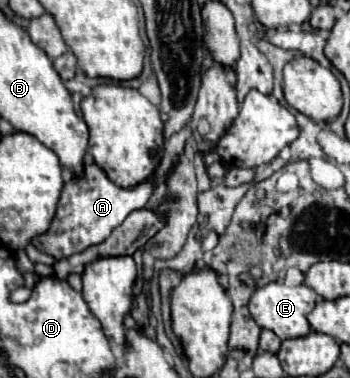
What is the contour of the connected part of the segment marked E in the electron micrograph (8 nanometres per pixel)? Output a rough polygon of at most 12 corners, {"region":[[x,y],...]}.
{"region":[[269,282],[255,290],[249,310],[281,340],[311,330],[315,290]]}

